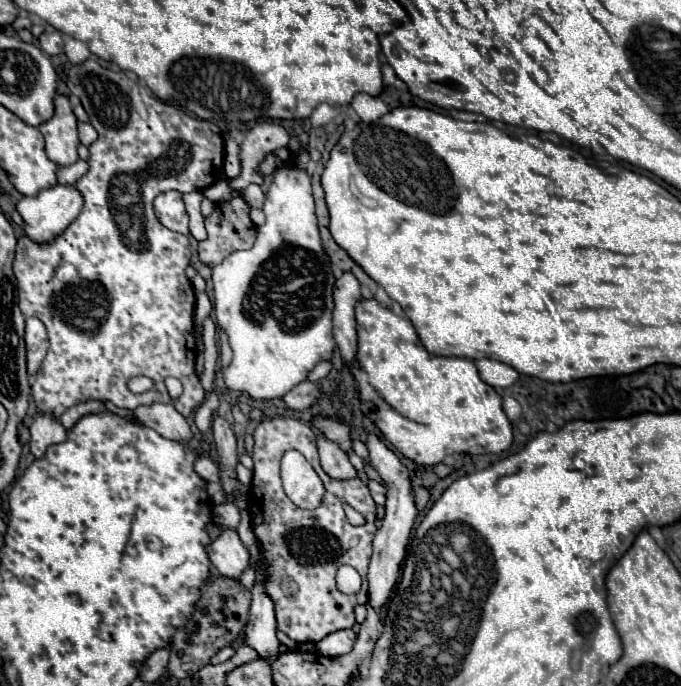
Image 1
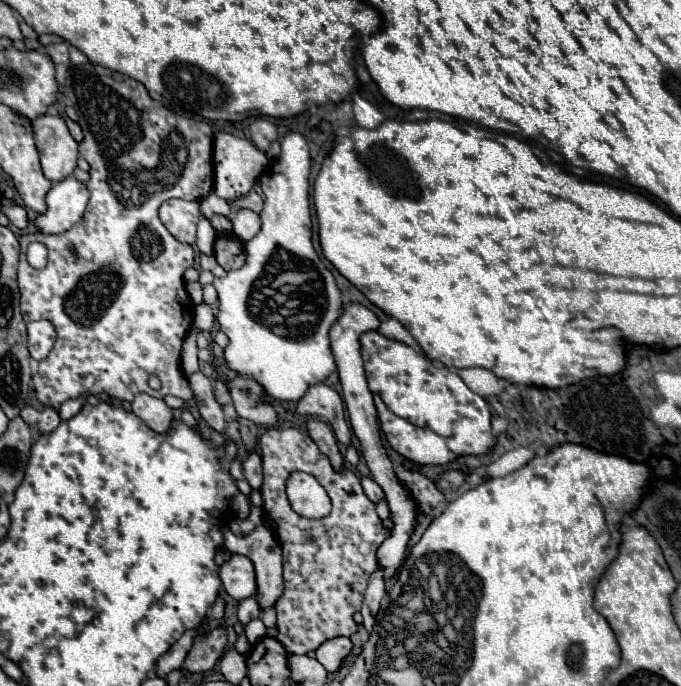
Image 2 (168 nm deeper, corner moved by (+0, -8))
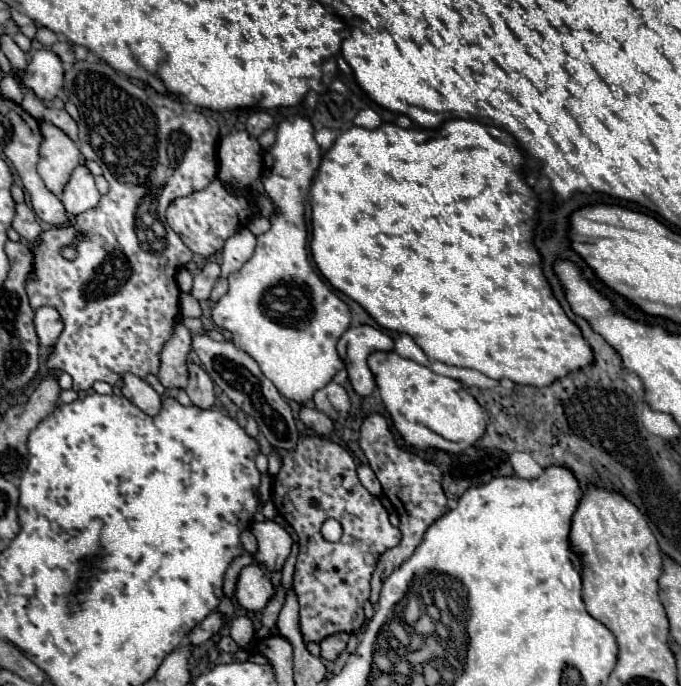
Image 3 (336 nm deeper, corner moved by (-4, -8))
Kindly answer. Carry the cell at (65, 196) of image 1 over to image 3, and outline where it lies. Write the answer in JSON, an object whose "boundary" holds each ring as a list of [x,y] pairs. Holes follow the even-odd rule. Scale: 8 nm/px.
{"boundary":[[[86,165],[76,167],[68,185],[64,187],[64,193],[60,195],[60,201],[66,207],[66,213],[80,215],[96,207],[98,199],[100,199],[100,193],[94,185],[94,175],[88,171]]]}

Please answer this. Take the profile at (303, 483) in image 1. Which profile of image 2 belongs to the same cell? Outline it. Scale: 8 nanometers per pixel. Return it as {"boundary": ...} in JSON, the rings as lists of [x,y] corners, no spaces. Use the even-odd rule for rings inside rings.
{"boundary":[[[292,471],[286,481],[286,495],[292,509],[308,519],[320,519],[330,513],[330,497],[312,475]]]}

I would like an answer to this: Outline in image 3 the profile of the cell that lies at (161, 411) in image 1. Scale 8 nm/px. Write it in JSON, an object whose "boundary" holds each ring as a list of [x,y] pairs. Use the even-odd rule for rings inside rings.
{"boundary":[[[124,373],[122,375],[122,393],[126,399],[130,399],[136,407],[140,407],[144,413],[148,415],[156,415],[160,411],[160,395],[140,377],[132,375],[132,373]]]}

